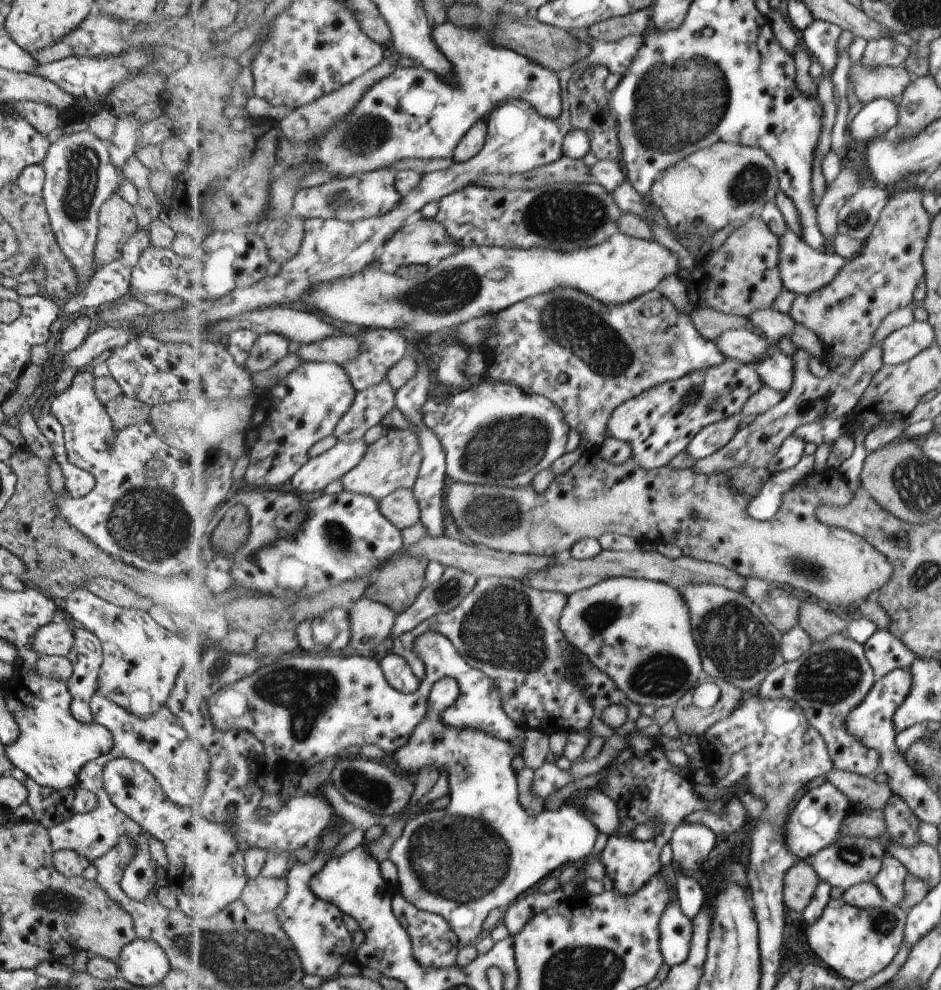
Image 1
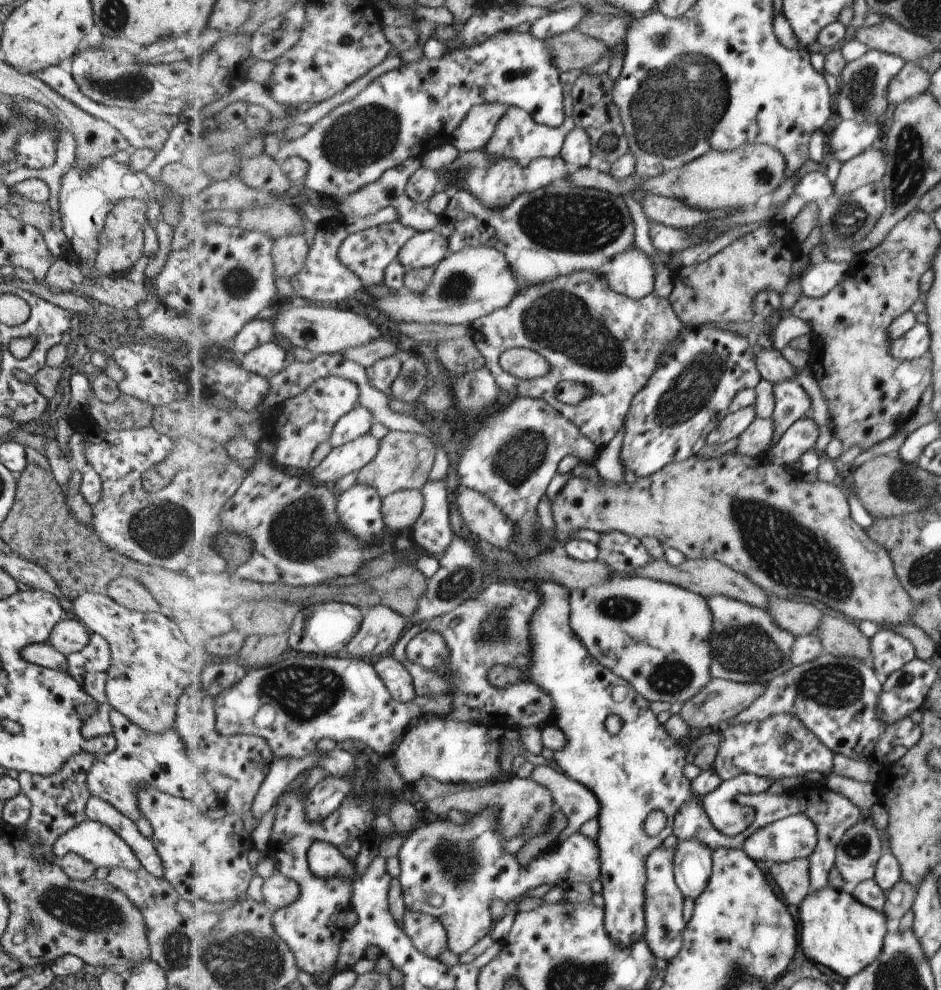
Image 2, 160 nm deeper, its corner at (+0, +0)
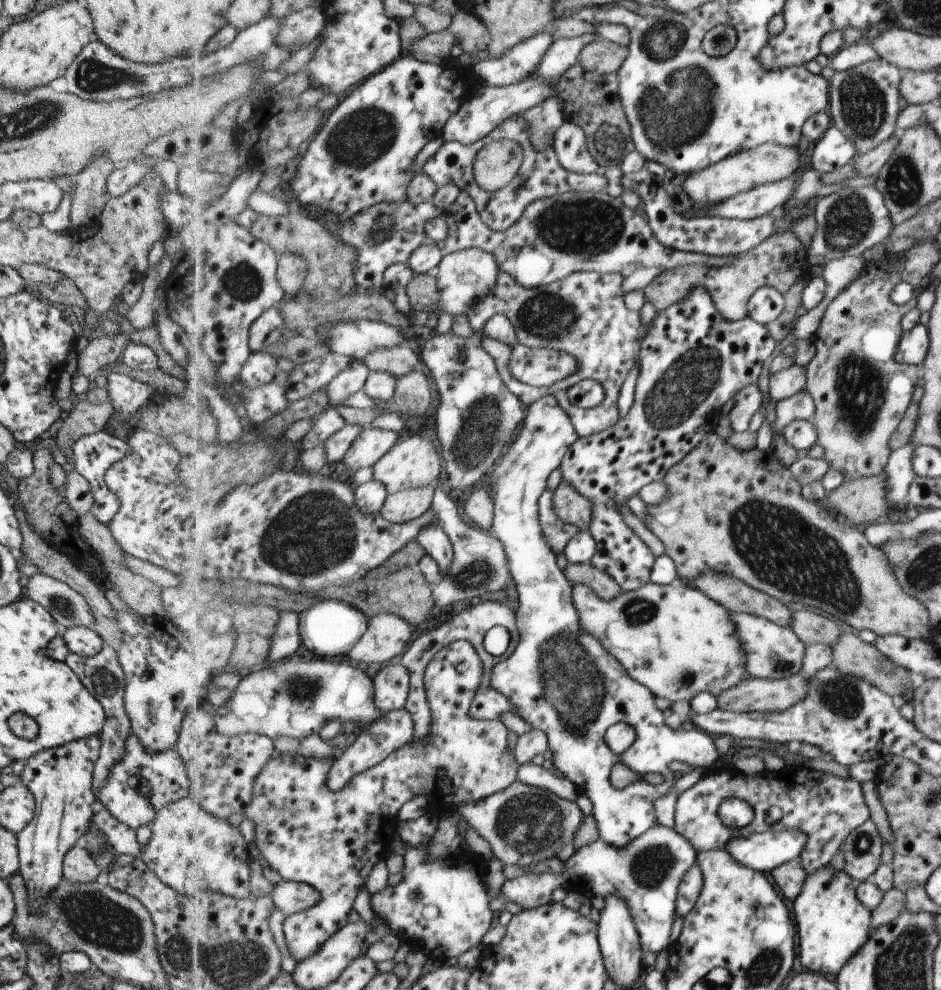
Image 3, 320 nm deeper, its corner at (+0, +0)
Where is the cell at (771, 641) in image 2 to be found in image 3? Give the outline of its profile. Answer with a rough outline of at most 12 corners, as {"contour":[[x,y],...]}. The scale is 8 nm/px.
{"contour":[[731,613],[749,676],[802,672],[807,644],[789,627]]}

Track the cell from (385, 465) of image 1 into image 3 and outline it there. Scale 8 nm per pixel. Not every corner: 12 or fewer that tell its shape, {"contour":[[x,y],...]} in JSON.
{"contour":[[416,430],[374,466],[389,494],[429,487],[441,454]]}

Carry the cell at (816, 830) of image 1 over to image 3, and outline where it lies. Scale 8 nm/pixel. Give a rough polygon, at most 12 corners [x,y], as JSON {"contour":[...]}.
{"contour":[[797,829],[739,835],[725,849],[742,865],[771,873],[800,858]]}

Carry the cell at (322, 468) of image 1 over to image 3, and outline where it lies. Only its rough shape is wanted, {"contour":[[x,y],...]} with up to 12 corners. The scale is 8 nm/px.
{"contour":[[371,425],[343,460],[347,474],[376,462],[403,435]]}

